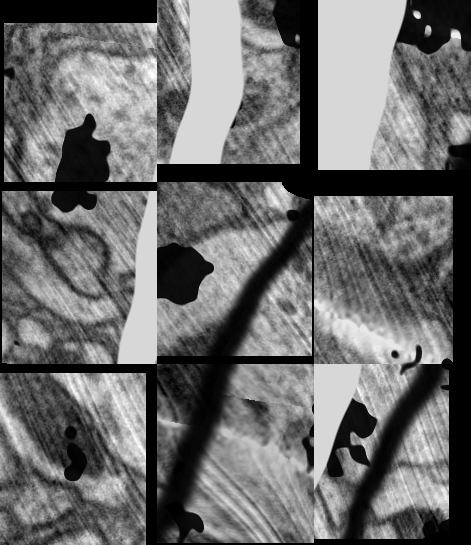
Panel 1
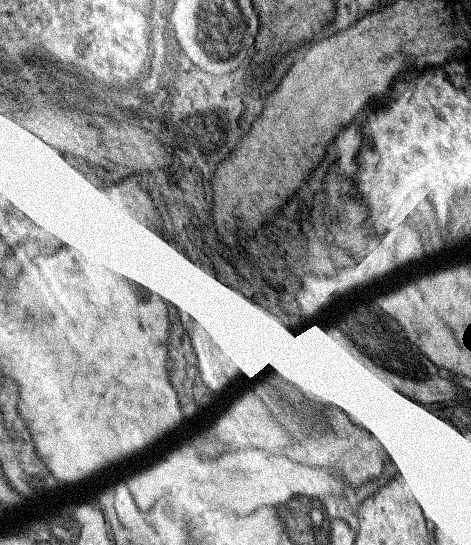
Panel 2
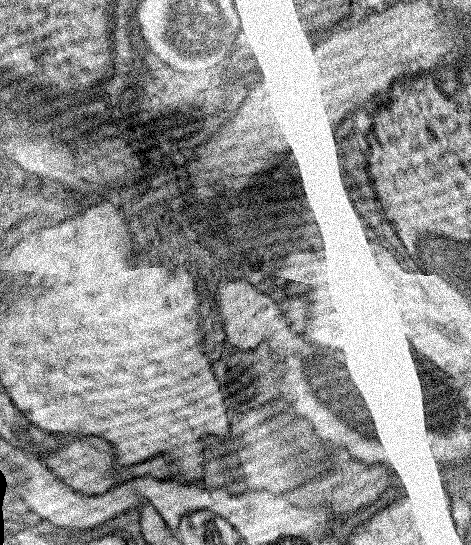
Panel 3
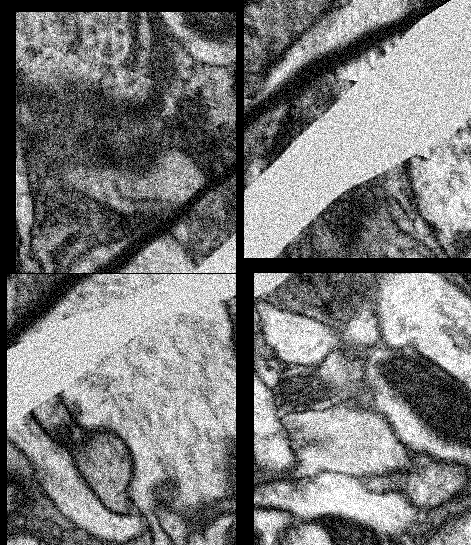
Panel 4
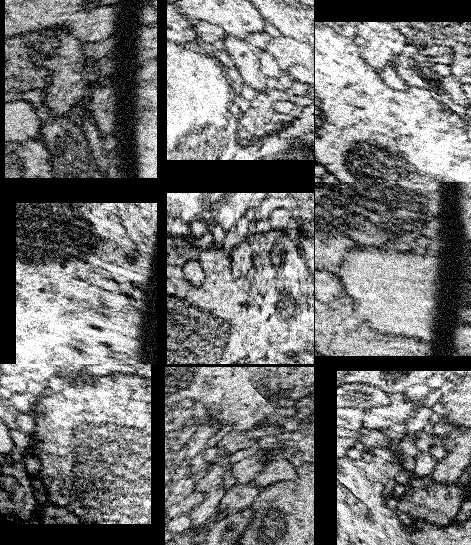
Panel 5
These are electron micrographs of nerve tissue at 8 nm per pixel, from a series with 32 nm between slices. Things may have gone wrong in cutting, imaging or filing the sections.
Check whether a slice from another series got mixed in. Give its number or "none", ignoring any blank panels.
5

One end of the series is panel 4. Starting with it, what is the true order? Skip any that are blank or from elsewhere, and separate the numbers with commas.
4, 1, 3, 2

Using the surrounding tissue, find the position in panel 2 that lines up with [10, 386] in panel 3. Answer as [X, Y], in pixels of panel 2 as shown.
[36, 434]

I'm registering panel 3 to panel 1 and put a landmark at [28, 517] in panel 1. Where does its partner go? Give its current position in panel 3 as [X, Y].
[350, 502]

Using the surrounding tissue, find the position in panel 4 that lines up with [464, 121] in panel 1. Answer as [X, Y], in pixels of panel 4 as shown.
[282, 321]

